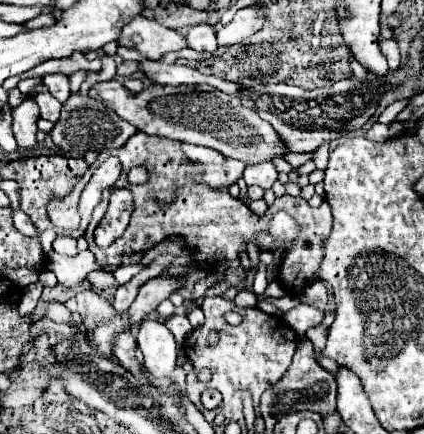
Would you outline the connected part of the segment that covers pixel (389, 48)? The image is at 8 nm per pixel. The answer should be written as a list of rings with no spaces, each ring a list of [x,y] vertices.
[[[379,37],[379,49],[381,53],[387,57],[389,61],[389,69],[397,69],[399,63],[401,63],[401,53],[399,53],[399,45],[397,41],[391,37],[391,39],[383,39]]]

